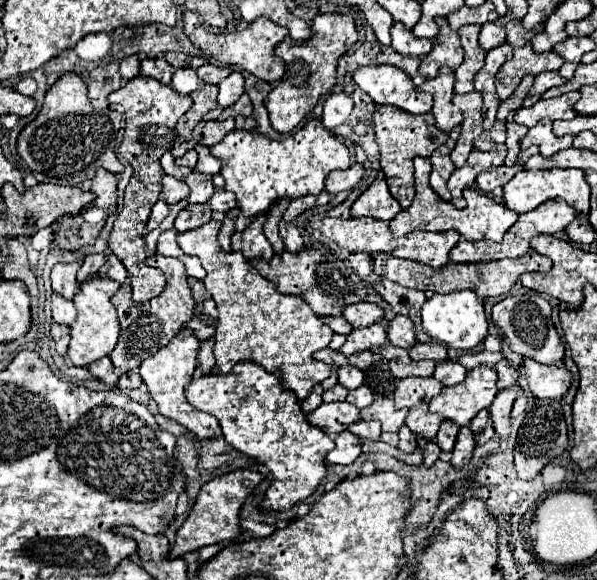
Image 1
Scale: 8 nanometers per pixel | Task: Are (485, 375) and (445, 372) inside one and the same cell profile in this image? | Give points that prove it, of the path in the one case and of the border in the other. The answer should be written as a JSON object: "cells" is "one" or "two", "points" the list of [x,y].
{"cells":"two","points":[[444,387],[456,386],[457,384],[460,384],[465,379],[465,376],[467,375],[468,371]]}

